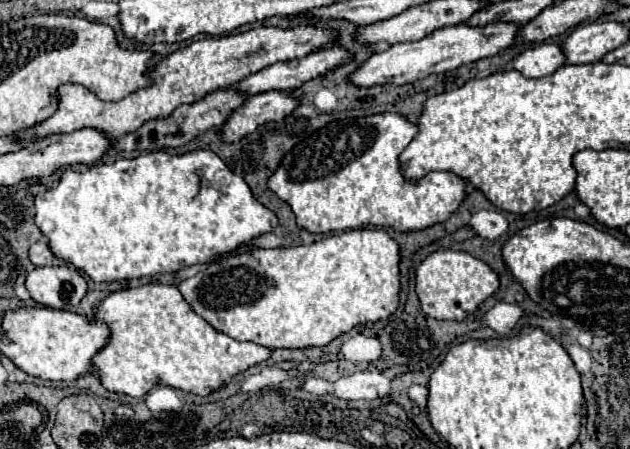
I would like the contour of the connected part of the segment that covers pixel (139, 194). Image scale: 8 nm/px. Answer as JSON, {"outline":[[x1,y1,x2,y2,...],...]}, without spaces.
{"outline":[[199,149,183,155,149,151,123,161,127,161,127,169,125,165,121,169,119,163,97,163,85,173,67,169,55,189,35,197,35,223,49,239,53,255,73,263,97,283,175,273,183,267,205,263,211,255,233,251,273,229,273,211,263,207,251,195,247,183,229,171,213,151]]}

